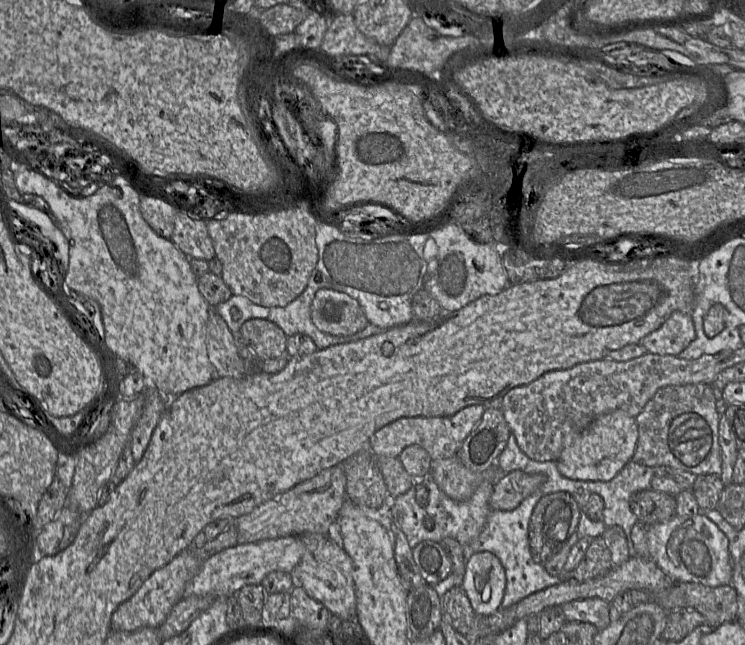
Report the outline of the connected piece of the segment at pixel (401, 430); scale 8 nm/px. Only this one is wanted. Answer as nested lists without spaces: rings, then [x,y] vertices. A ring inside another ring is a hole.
[[[473,404],[449,416],[400,417],[378,429],[370,437],[370,447],[376,456],[398,457],[402,450],[411,444],[421,445],[432,460],[456,455],[469,433],[479,424],[486,407]]]

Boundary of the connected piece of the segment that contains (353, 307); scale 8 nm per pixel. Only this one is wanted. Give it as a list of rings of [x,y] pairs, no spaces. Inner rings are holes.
[[[329,288],[319,289],[311,304],[311,319],[321,331],[332,335],[352,335],[368,325],[369,321],[360,303],[347,293]],[[332,301],[340,309],[340,319],[329,322],[323,317],[323,306]]]

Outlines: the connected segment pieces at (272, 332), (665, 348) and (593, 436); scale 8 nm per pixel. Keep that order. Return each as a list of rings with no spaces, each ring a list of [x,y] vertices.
[[[250,319],[236,334],[239,343],[246,344],[261,359],[270,360],[287,354],[288,336],[275,323],[267,319]]]
[[[675,311],[657,330],[646,335],[639,343],[650,353],[677,356],[695,336],[691,313]]]
[[[623,410],[600,415],[566,445],[556,461],[559,472],[570,479],[608,481],[633,458],[638,441],[636,418]]]

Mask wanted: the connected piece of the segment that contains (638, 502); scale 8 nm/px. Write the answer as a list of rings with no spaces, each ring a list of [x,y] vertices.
[[[652,488],[635,492],[629,504],[638,522],[645,526],[666,522],[677,510],[676,496]]]

